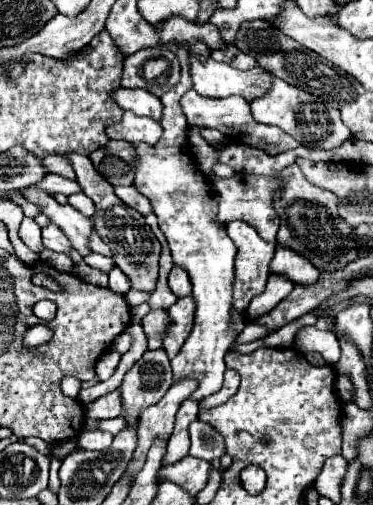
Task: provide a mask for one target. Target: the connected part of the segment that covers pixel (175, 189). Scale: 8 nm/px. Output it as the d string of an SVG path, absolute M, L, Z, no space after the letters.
M165 46L171 50L181 64L181 80L169 92L161 96L163 102L163 136L155 146L137 144L137 174L135 188L143 192L153 212L159 220L159 228L165 234L173 262L187 270L193 284L193 298L197 302L195 326L179 354L171 360L173 364L173 382L179 378L195 378L199 382L197 390L191 394L195 402L219 392L223 384L225 362L223 356L235 342L235 334L227 332L231 326L231 310L233 310L233 262L237 248L233 240L215 224L217 214L217 192L211 188L207 178L191 160L189 144L187 144L187 120L179 106L179 98L191 90L191 72L187 70L189 50L179 50L179 46Z

